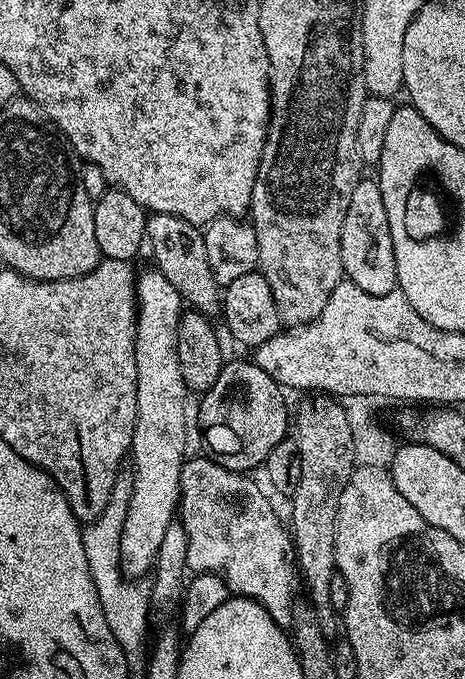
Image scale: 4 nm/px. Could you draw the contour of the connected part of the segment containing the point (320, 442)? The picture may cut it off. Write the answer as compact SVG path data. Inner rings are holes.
M331 394L305 396L308 397L301 402L300 409L294 412L294 438L298 442L298 454L302 454L302 479L298 482L298 490L290 497L290 535L298 576L303 587L305 584L309 588L307 599L320 622L320 630L332 634L338 628L337 617L330 606L330 578L338 575L334 550L338 498L342 498L342 490L346 490L346 482L350 482L356 464L354 440L337 397Z

